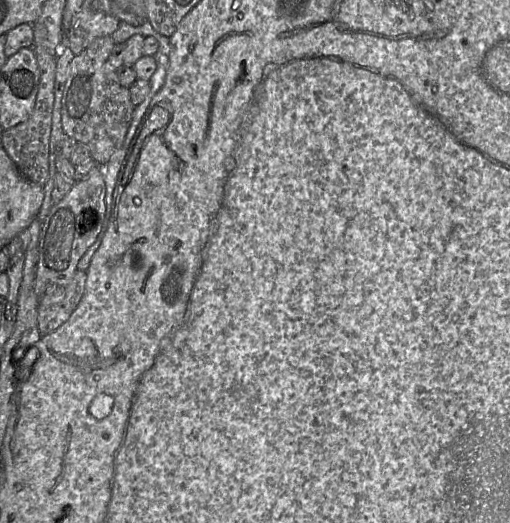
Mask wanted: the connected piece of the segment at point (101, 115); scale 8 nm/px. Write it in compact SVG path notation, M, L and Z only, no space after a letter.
M111 36L98 38L74 56L68 67L61 101L61 123L65 135L87 146L90 157L98 165L107 164L122 147L135 108L129 89L120 84L117 72L107 67L114 44Z

